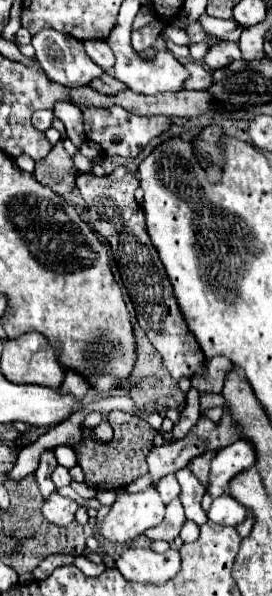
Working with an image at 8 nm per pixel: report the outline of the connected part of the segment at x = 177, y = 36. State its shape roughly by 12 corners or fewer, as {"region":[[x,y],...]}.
{"region":[[167,28],[165,34],[175,42],[189,46],[191,36],[185,30]]}

